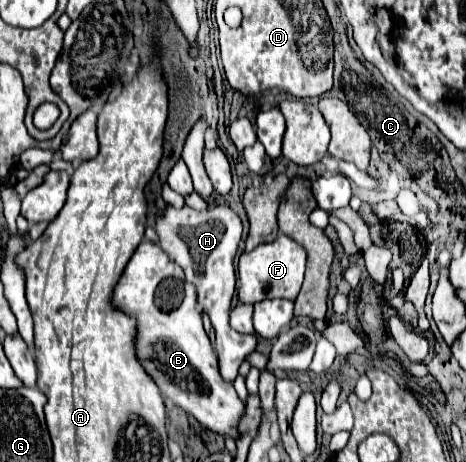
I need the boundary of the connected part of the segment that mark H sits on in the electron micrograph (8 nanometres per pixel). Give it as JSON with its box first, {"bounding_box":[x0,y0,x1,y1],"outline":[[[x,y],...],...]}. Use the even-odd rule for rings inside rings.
{"bounding_box":[156,205,256,381],"outline":[[[166,205],[164,211],[156,213],[156,233],[160,237],[160,247],[164,253],[184,269],[186,279],[196,287],[198,293],[198,305],[202,313],[206,313],[212,321],[212,327],[216,331],[216,355],[220,365],[220,375],[224,381],[234,381],[238,375],[238,367],[242,365],[244,357],[256,349],[256,337],[254,335],[242,335],[232,331],[229,325],[231,301],[236,288],[236,269],[234,267],[234,255],[240,245],[242,237],[242,221],[240,217],[228,207],[228,205],[208,205],[204,211],[190,209],[184,205],[182,209],[176,209],[172,205]]]}

